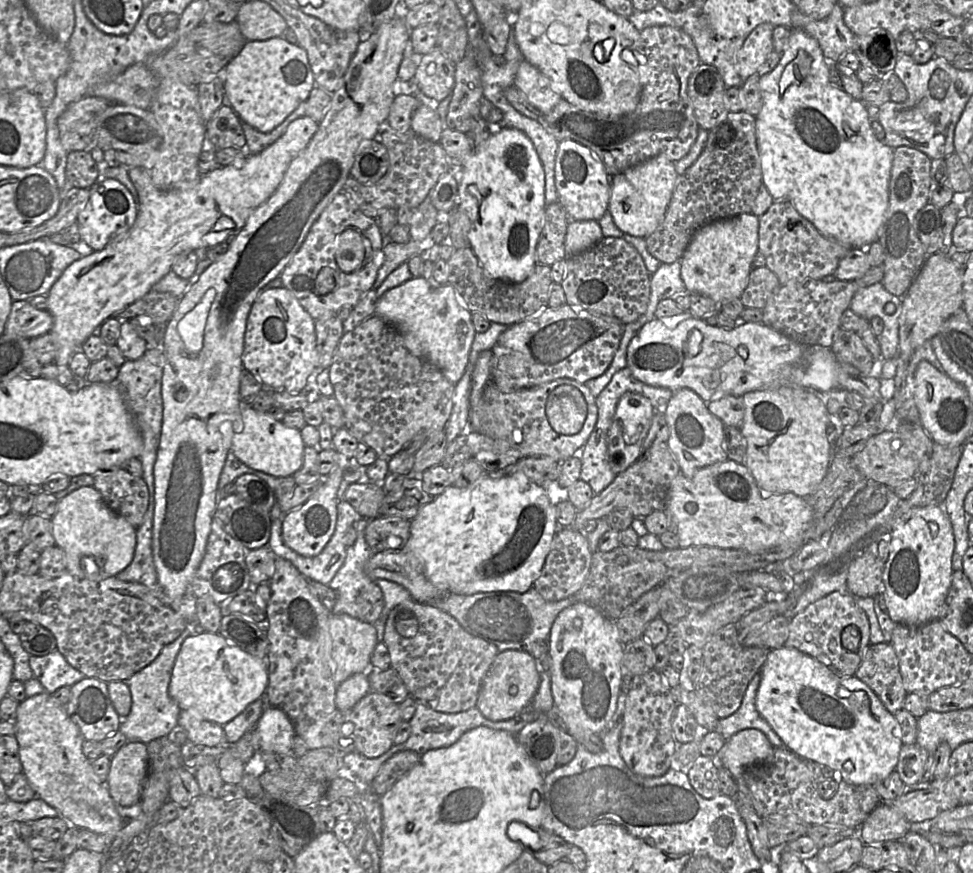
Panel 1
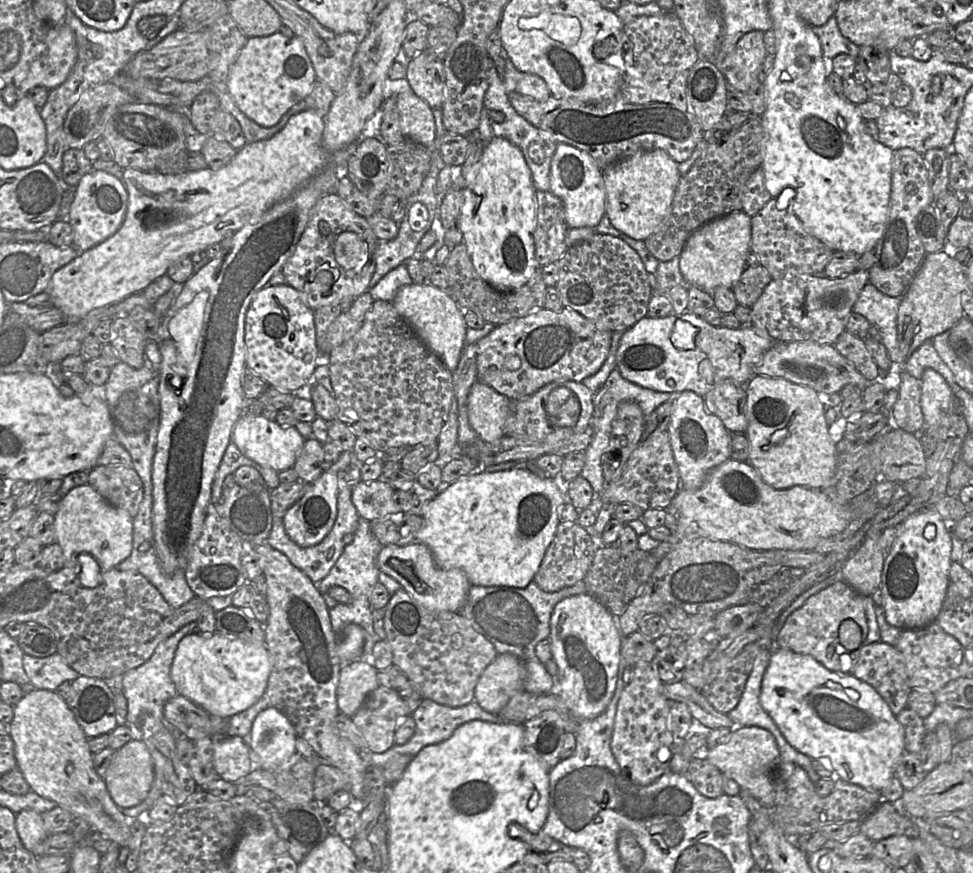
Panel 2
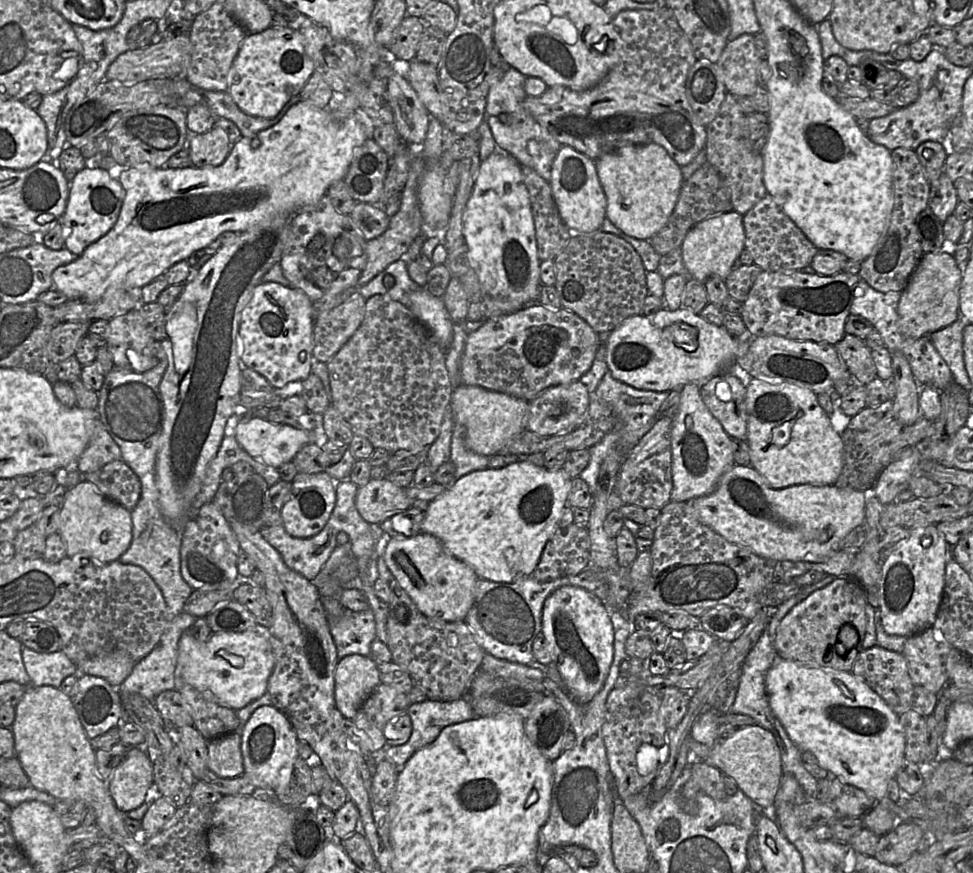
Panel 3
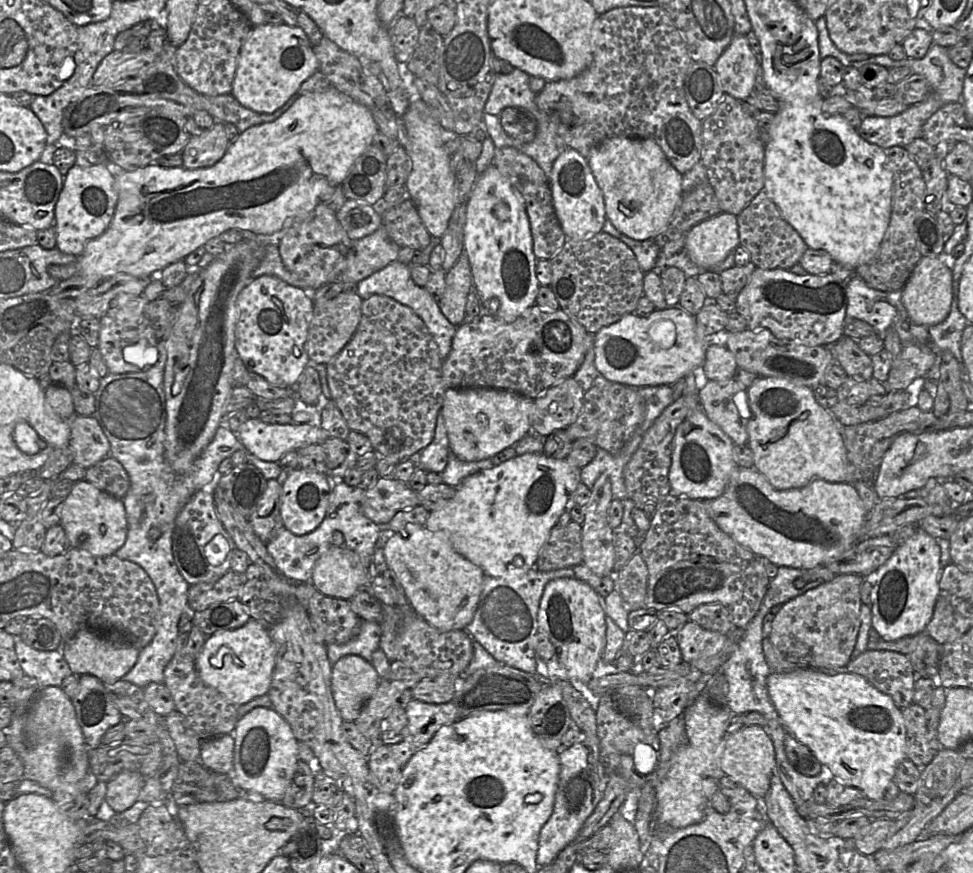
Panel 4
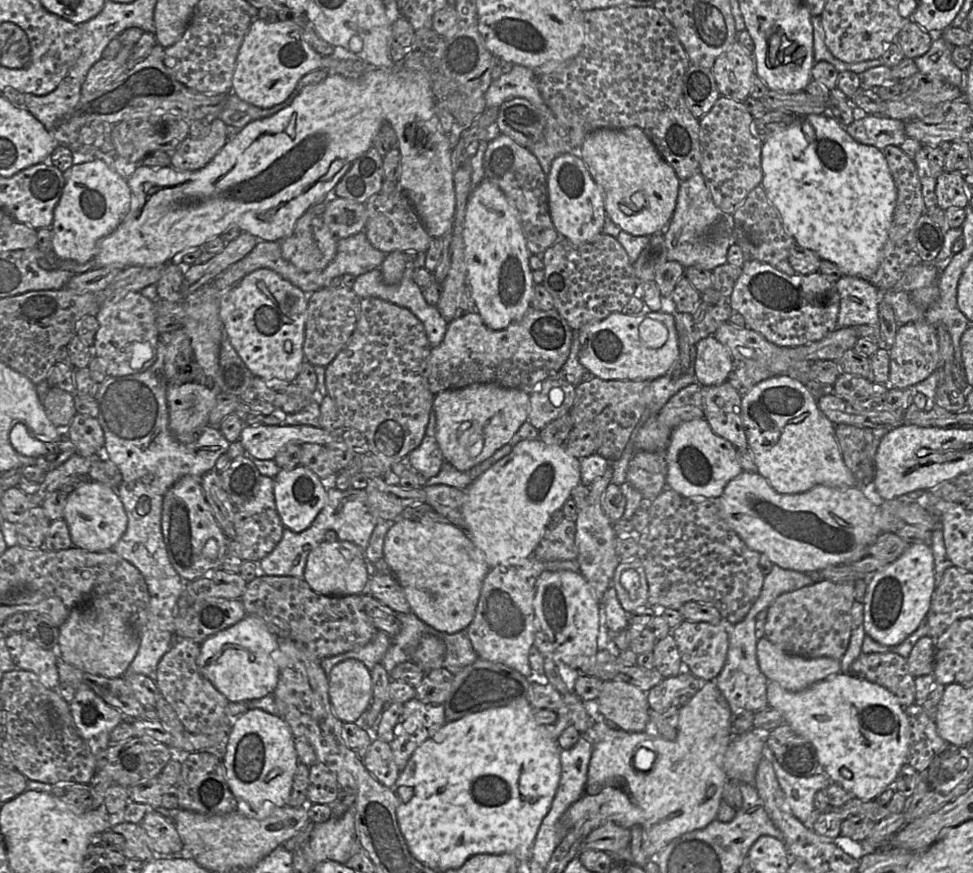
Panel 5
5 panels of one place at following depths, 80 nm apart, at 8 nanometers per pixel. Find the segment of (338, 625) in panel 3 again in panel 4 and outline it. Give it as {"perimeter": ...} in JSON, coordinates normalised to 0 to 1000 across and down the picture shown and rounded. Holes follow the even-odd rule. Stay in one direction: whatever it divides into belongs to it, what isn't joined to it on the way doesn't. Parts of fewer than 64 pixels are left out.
{"perimeter":[[[371,711],[366,727],[349,739],[335,739],[336,753],[342,763],[347,756],[358,750],[366,750],[381,758],[382,749],[390,743],[392,721],[386,712]]]}

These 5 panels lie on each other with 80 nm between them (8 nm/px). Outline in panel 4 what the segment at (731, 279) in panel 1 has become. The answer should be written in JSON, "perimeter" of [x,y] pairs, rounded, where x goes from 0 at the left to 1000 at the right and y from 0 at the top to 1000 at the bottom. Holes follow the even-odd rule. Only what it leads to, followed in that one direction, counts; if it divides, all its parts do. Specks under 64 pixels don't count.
{"perimeter":[[[748,243],[729,249],[713,258],[704,270],[709,298],[731,309],[761,282],[757,247]]]}

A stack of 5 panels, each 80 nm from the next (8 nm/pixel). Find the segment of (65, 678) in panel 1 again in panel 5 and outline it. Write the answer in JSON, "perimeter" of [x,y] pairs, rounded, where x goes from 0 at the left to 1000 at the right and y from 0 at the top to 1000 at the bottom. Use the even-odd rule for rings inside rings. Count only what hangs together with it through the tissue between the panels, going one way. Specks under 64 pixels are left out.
{"perimeter":[[[25,724],[7,725],[6,738],[18,766],[36,771],[46,787],[59,792],[62,785],[59,746],[44,743]]]}

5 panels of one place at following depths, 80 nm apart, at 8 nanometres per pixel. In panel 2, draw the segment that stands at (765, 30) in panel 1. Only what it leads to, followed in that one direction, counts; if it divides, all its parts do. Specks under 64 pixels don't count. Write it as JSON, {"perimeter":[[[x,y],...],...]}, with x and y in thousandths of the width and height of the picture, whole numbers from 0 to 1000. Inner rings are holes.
{"perimeter":[[[774,34],[767,38],[741,72],[749,102],[768,107],[779,92],[780,79],[788,64],[785,38]]]}

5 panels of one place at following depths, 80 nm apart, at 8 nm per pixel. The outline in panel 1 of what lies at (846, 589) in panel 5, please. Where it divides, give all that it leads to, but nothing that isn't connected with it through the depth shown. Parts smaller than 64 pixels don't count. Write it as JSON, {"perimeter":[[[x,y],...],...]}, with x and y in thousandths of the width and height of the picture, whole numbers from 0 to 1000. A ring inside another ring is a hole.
{"perimeter":[[[858,677],[832,692],[812,711],[811,729],[806,740],[838,754],[862,775],[879,774],[894,740],[893,710],[877,682]],[[873,716],[880,717],[885,725],[884,740],[880,747],[872,746],[865,740],[864,725]]]}

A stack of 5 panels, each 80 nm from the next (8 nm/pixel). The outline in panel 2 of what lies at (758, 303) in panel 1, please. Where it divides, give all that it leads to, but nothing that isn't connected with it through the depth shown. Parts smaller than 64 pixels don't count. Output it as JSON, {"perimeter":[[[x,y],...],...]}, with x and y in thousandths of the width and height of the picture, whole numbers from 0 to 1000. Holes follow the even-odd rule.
{"perimeter":[[[768,305],[751,332],[758,348],[772,353],[793,320],[786,306]]]}

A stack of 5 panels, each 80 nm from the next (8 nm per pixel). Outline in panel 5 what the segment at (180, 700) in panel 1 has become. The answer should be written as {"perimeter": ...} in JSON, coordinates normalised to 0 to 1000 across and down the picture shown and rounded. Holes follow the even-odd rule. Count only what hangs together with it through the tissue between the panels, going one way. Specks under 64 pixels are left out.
{"perimeter":[[[254,703],[242,716],[220,726],[207,738],[202,762],[207,772],[236,804],[256,804],[282,793],[287,777],[285,742],[286,730],[277,724],[273,714],[262,704]]]}

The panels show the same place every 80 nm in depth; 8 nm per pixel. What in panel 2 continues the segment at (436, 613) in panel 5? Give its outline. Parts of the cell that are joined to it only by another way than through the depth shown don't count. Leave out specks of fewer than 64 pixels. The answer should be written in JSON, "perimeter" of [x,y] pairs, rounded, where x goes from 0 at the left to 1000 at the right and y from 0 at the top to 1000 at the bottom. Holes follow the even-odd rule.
{"perimeter":[[[430,620],[415,625],[393,625],[387,648],[391,654],[410,667],[432,693],[443,700],[471,701],[477,693],[485,671],[476,653],[451,651],[440,625]]]}

